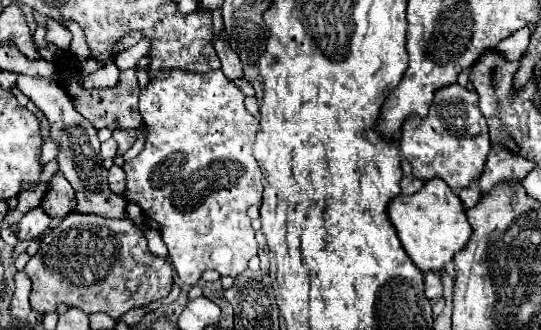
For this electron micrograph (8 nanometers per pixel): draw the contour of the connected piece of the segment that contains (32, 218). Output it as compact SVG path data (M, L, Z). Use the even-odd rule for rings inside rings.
M34 207L34 209L30 209L30 211L20 219L20 223L18 223L20 231L18 231L16 237L22 239L22 241L34 239L34 237L42 237L42 235L46 233L48 225L50 225L48 213L44 213L42 207Z

